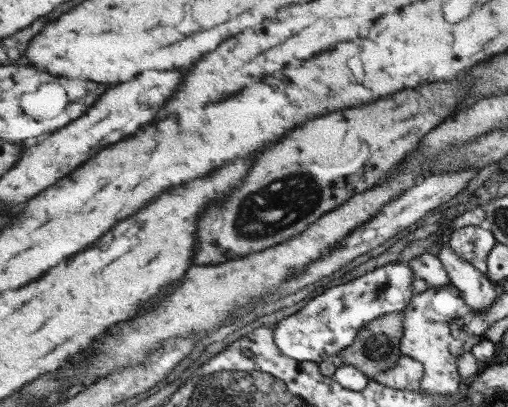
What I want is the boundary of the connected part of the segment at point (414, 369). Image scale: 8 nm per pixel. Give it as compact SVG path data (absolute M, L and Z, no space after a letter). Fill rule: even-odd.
M403 355L393 368L373 376L373 380L379 381L389 388L419 391L424 369L422 362L411 356Z

